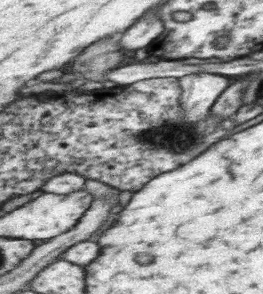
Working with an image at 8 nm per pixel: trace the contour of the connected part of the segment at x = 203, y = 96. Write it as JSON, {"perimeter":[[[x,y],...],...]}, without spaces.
{"perimeter":[[[206,70],[179,79],[183,93],[181,104],[185,110],[185,124],[205,119],[222,93],[231,85],[227,76]]]}

